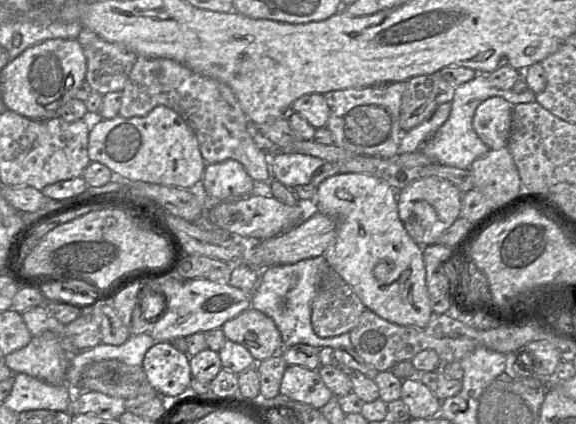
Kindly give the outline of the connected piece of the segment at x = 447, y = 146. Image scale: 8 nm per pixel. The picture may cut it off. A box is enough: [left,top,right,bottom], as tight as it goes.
[419,74,536,169]

